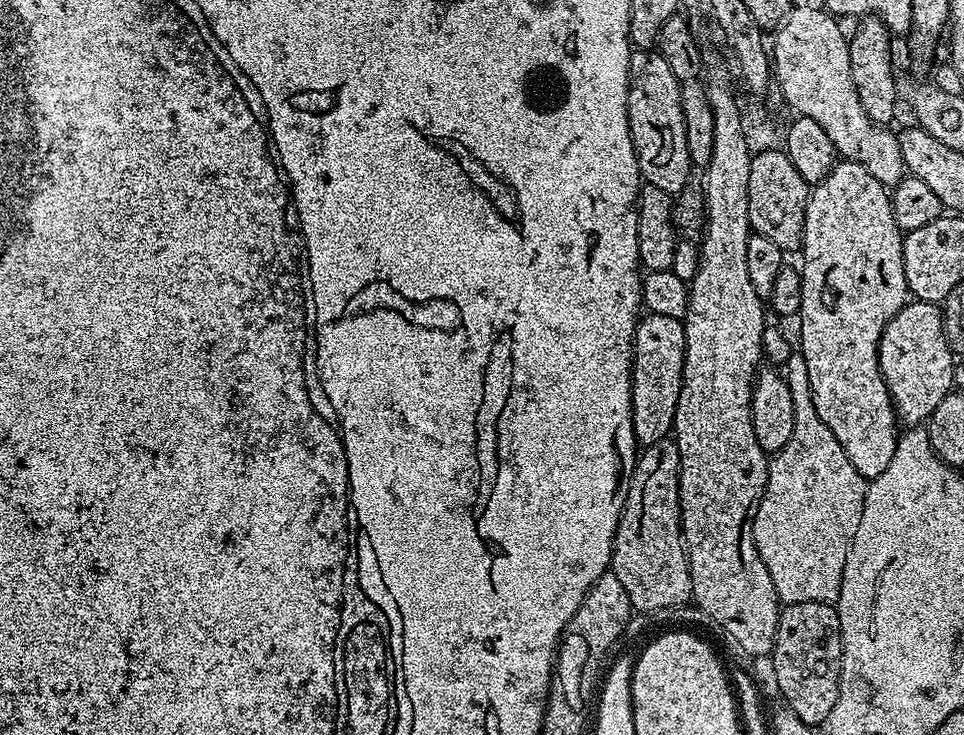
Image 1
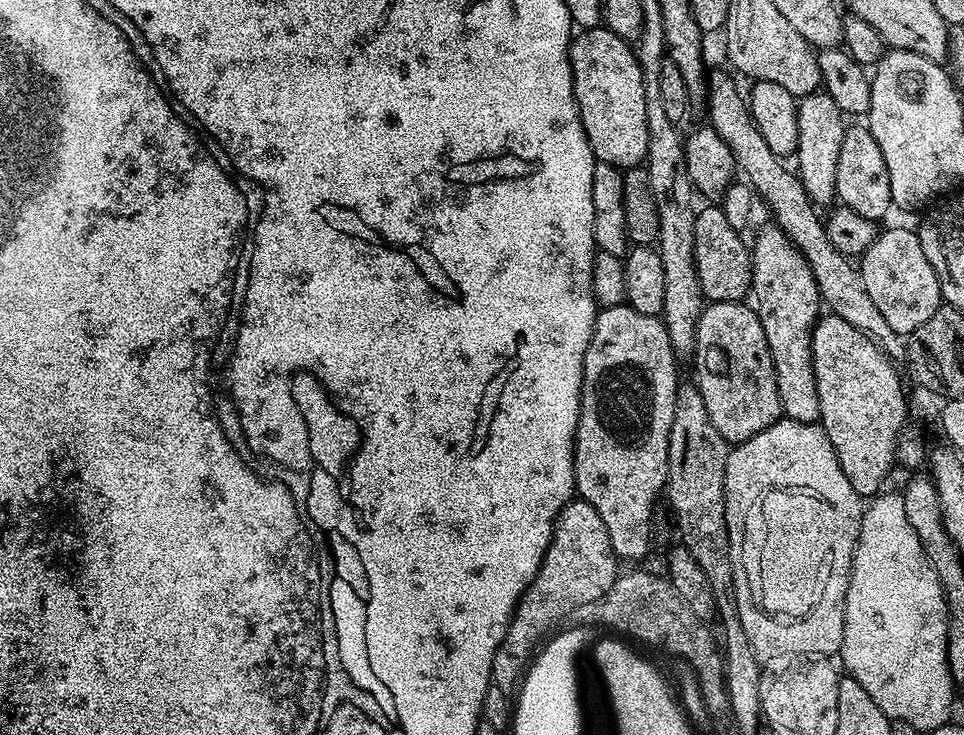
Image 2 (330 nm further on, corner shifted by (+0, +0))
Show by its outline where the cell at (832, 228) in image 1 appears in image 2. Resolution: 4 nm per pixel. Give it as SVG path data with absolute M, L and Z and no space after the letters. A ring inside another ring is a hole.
M823 90L799 97L798 146L794 157L795 167L806 194L817 206L831 205L836 200L836 179L838 178L838 154L842 154L842 138L846 131L845 113L841 112L838 102Z

